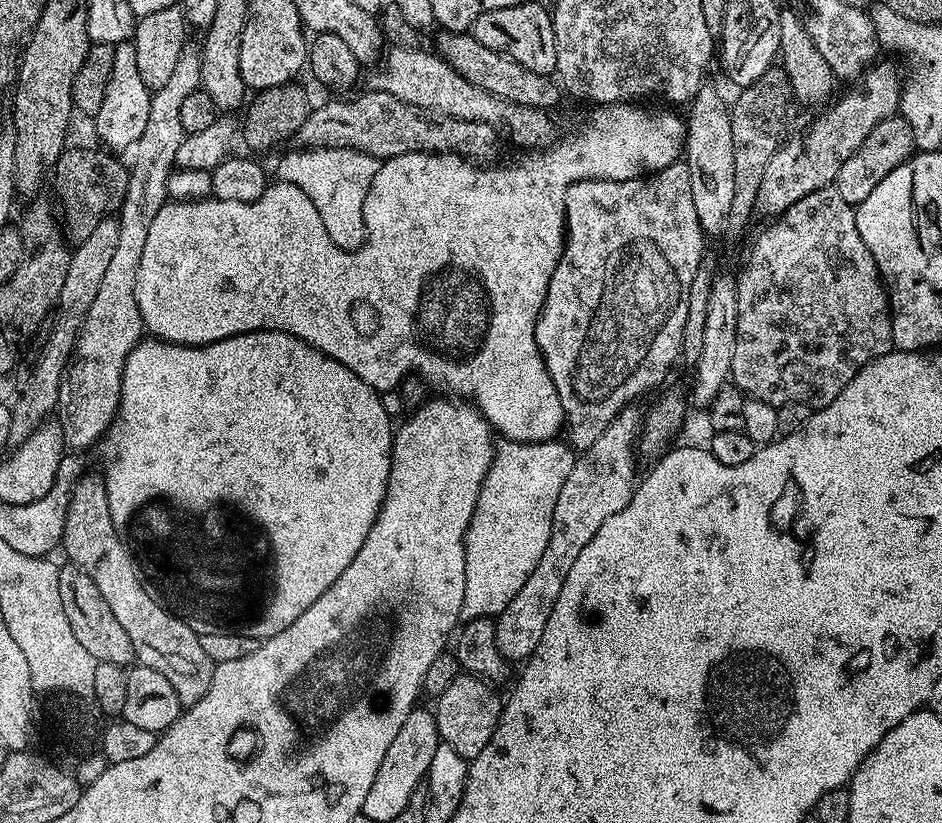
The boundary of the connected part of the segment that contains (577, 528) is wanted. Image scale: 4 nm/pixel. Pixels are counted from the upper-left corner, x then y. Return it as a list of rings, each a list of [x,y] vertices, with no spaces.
[[[636,406],[623,408],[609,422],[606,430],[602,430],[602,434],[594,438],[591,446],[577,455],[570,470],[570,478],[566,478],[562,494],[558,494],[558,503],[554,505],[550,542],[546,546],[546,554],[542,554],[542,562],[538,562],[534,574],[526,578],[522,590],[514,594],[506,610],[495,617],[498,650],[506,660],[523,662],[532,655],[538,642],[542,642],[550,610],[554,610],[554,602],[558,602],[562,582],[566,582],[570,566],[574,566],[578,554],[582,554],[582,546],[586,546],[586,542],[590,542],[590,538],[598,534],[602,522],[606,522],[610,514],[618,514],[618,510],[622,510],[622,506],[630,502],[638,483],[636,460],[638,461],[641,423],[641,409],[636,409]]]

